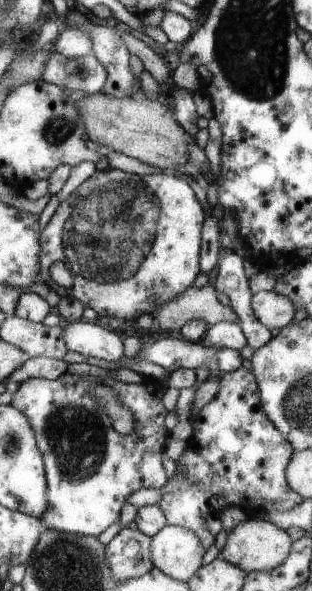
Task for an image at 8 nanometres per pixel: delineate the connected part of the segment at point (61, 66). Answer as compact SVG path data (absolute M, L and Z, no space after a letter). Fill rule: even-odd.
M54 51L39 78L70 91L92 94L101 92L107 80L107 71L94 55L70 58Z

